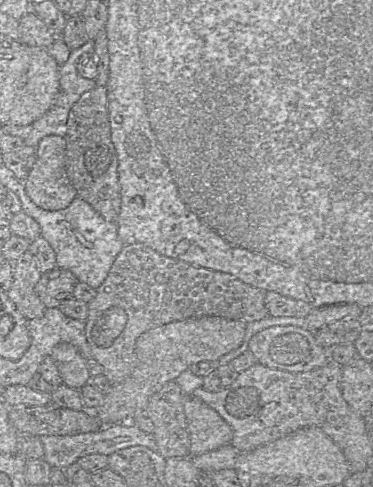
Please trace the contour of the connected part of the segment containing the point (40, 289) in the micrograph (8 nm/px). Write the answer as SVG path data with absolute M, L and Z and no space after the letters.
M55 267L43 273L35 286L35 292L46 308L56 308L65 299L73 297L78 279L64 268Z

